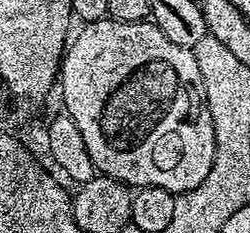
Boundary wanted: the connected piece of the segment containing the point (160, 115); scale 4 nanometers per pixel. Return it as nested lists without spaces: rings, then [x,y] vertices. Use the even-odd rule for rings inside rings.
[[[103,18],[94,23],[86,23],[80,28],[82,31],[72,36],[71,42],[65,48],[65,55],[61,59],[59,72],[59,91],[61,99],[65,102],[64,114],[79,125],[79,133],[83,133],[83,142],[87,144],[87,153],[91,153],[91,161],[98,172],[112,179],[125,183],[131,189],[142,187],[158,187],[167,189],[172,195],[178,196],[184,191],[195,189],[211,173],[211,165],[215,161],[215,125],[211,121],[211,109],[207,105],[207,93],[203,89],[203,73],[199,73],[199,61],[195,61],[195,53],[191,47],[175,45],[175,41],[167,41],[163,33],[152,21],[143,23],[128,23]]]

